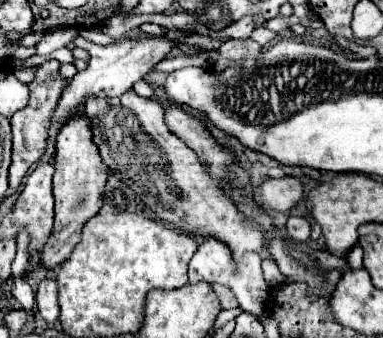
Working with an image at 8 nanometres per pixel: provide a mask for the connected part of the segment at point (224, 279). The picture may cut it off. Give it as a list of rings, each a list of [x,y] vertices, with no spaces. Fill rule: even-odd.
[[[204,239],[204,243],[198,247],[198,251],[194,253],[194,257],[190,259],[190,267],[188,267],[188,279],[190,283],[200,283],[206,281],[210,285],[220,283],[224,287],[230,287],[234,291],[234,295],[240,301],[240,307],[256,317],[264,315],[264,305],[268,299],[268,285],[262,277],[262,269],[260,269],[260,255],[244,255],[240,265],[234,265],[232,255],[228,251],[228,247],[220,241],[214,239]]]

